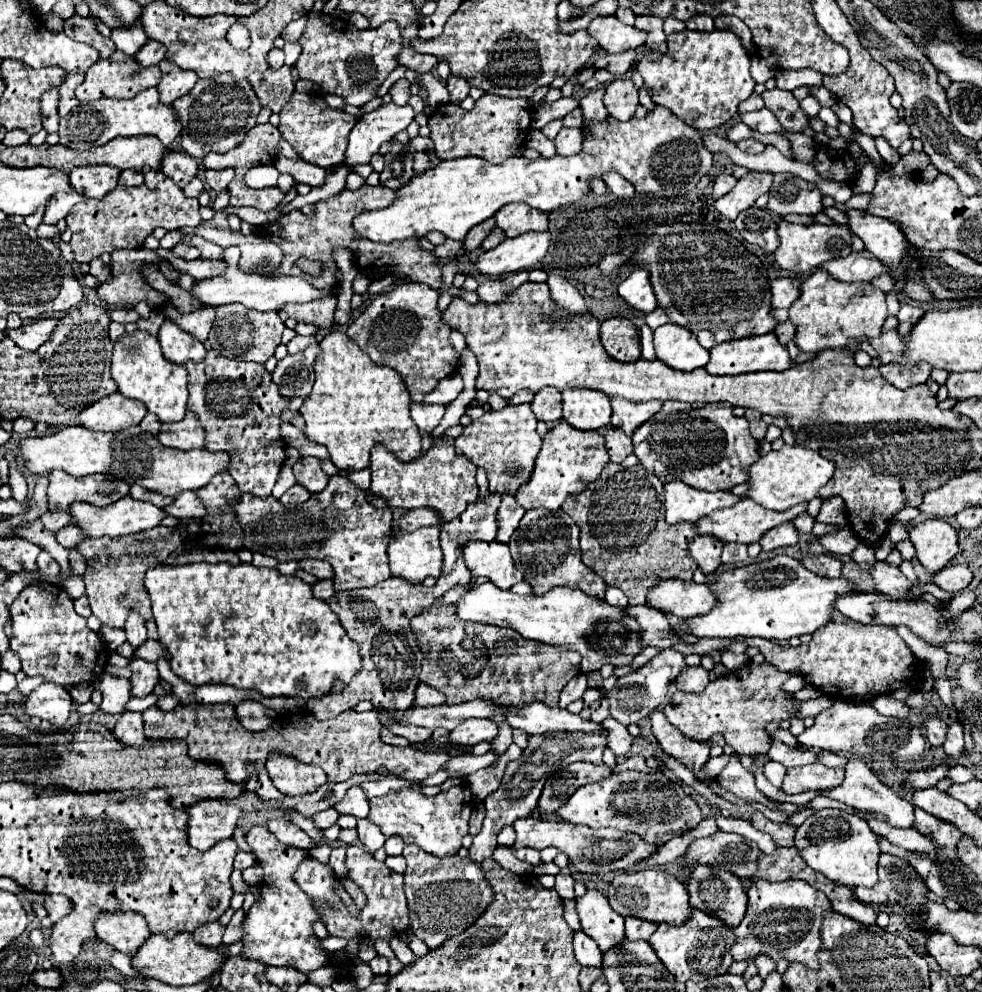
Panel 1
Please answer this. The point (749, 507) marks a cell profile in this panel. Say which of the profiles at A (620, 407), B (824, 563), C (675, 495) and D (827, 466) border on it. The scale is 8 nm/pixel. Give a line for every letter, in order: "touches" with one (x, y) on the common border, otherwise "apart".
A: apart
B: apart
C: touches (717, 510)
D: touches (774, 509)

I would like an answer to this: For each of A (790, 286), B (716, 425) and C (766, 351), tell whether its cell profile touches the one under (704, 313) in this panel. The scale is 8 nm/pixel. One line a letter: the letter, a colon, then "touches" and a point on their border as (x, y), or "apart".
A: touches (771, 294)
B: apart
C: touches (742, 338)

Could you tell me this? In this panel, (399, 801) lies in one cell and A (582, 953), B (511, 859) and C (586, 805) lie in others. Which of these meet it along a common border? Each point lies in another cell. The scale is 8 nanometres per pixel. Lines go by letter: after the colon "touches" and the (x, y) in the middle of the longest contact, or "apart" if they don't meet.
A: apart
B: apart
C: apart

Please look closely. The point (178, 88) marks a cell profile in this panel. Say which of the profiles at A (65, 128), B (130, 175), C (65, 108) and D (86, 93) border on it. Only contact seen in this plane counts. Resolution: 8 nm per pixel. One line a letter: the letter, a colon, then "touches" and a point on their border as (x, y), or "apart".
A: touches (160, 98)
B: apart
C: apart
D: touches (161, 75)

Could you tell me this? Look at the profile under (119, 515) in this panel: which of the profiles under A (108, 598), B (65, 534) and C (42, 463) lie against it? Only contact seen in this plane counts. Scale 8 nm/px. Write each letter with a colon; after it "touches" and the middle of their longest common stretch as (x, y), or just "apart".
A: touches (125, 534)
B: touches (82, 529)
C: apart

